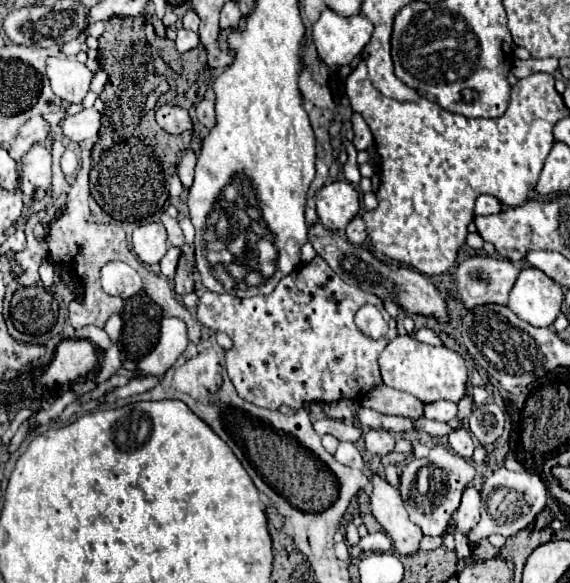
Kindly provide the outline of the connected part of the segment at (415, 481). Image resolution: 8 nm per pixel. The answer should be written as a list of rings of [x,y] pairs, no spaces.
[[[436,445],[424,459],[408,461],[400,477],[400,491],[406,503],[406,511],[410,513],[410,519],[422,529],[424,535],[438,537],[446,531],[452,513],[460,505],[462,491],[474,477],[476,477],[476,467],[442,445]]]

